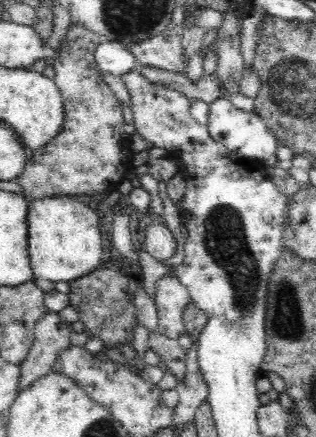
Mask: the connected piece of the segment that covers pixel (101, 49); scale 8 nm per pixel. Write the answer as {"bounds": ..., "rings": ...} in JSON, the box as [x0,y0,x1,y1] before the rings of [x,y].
{"bounds":[94,39,138,76],"rings":[[[102,39],[96,47],[94,58],[101,72],[122,76],[134,70],[138,63],[134,54],[128,50],[125,42]]]}

